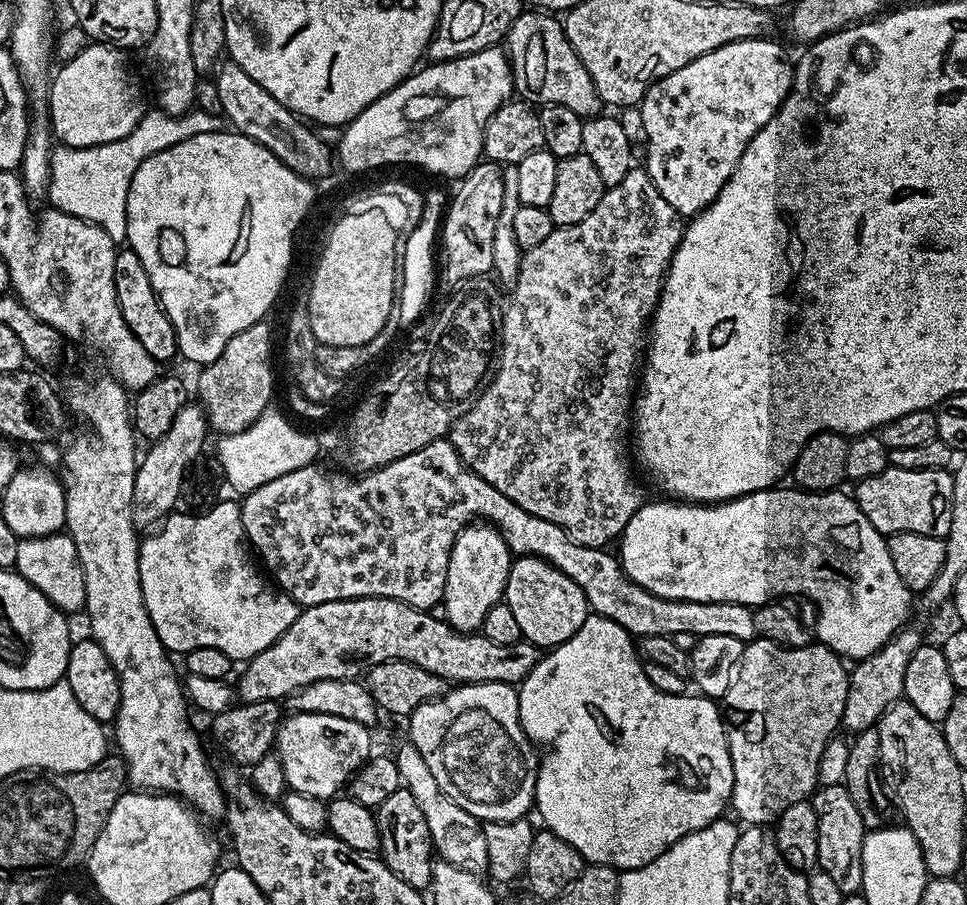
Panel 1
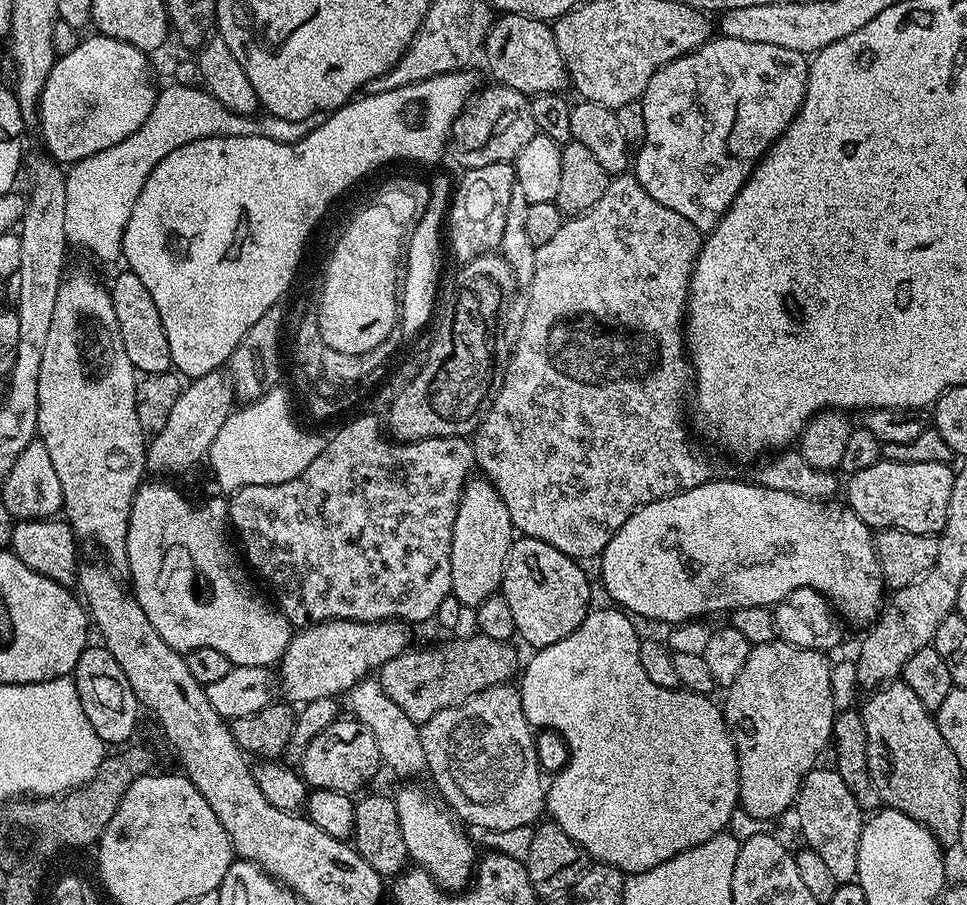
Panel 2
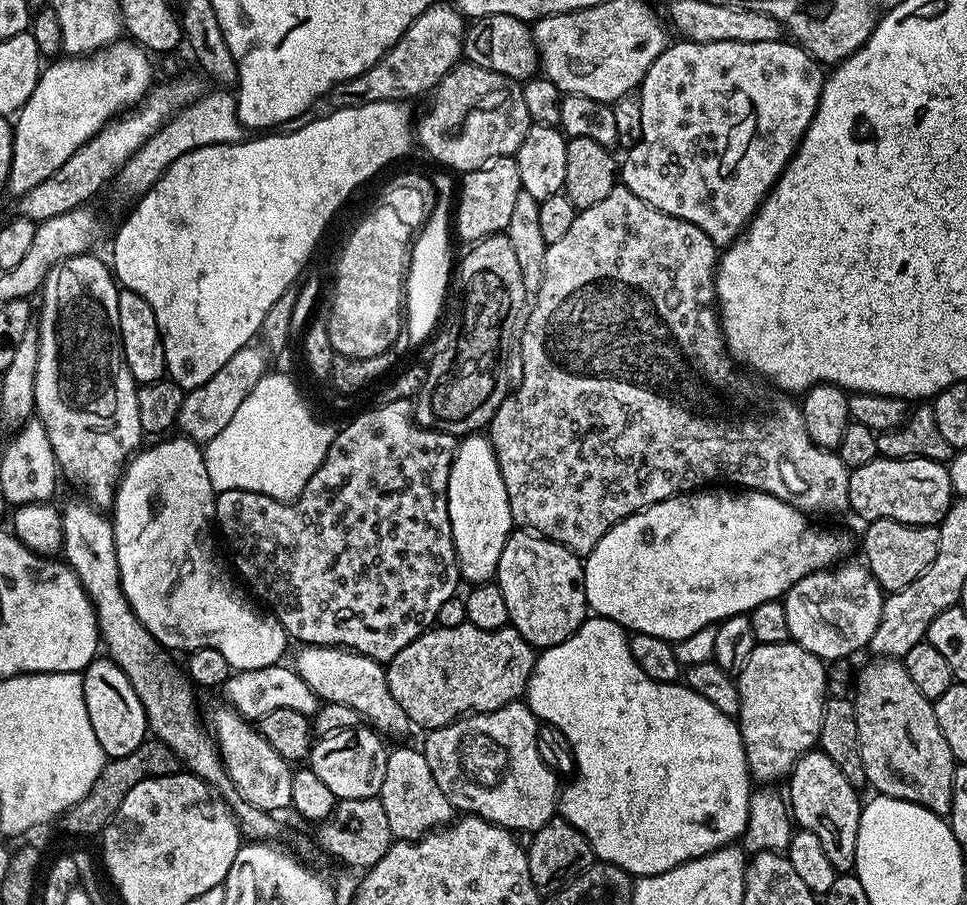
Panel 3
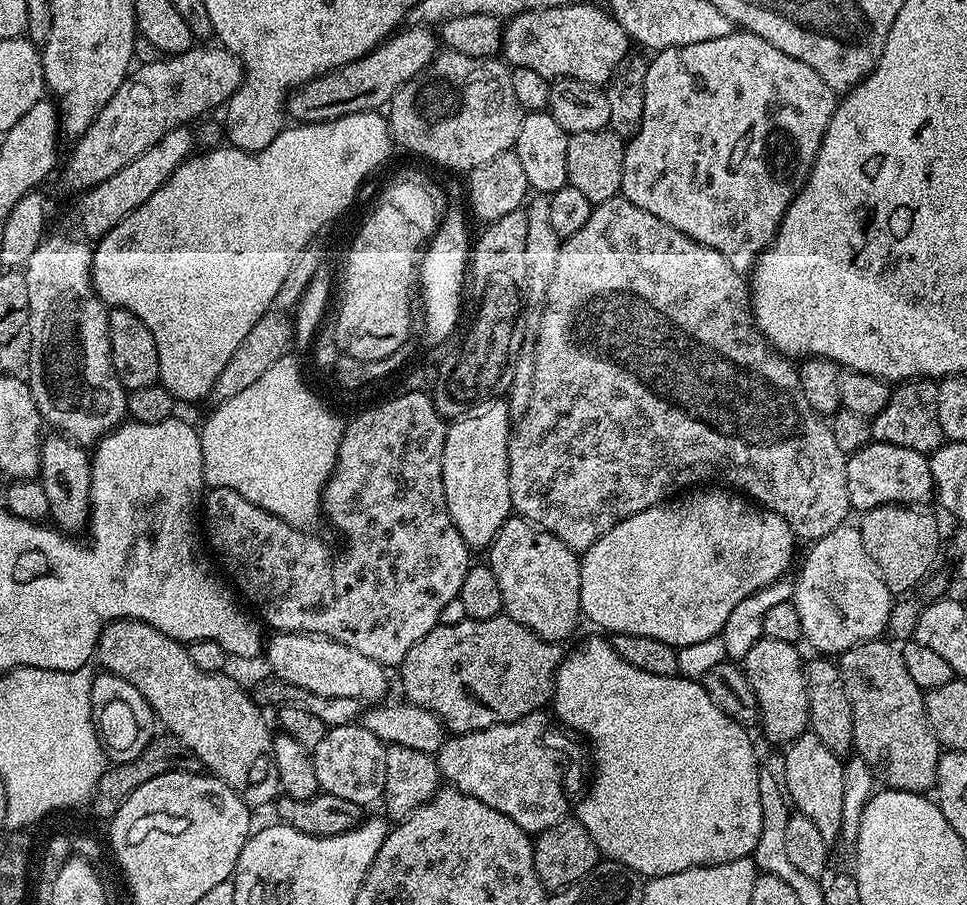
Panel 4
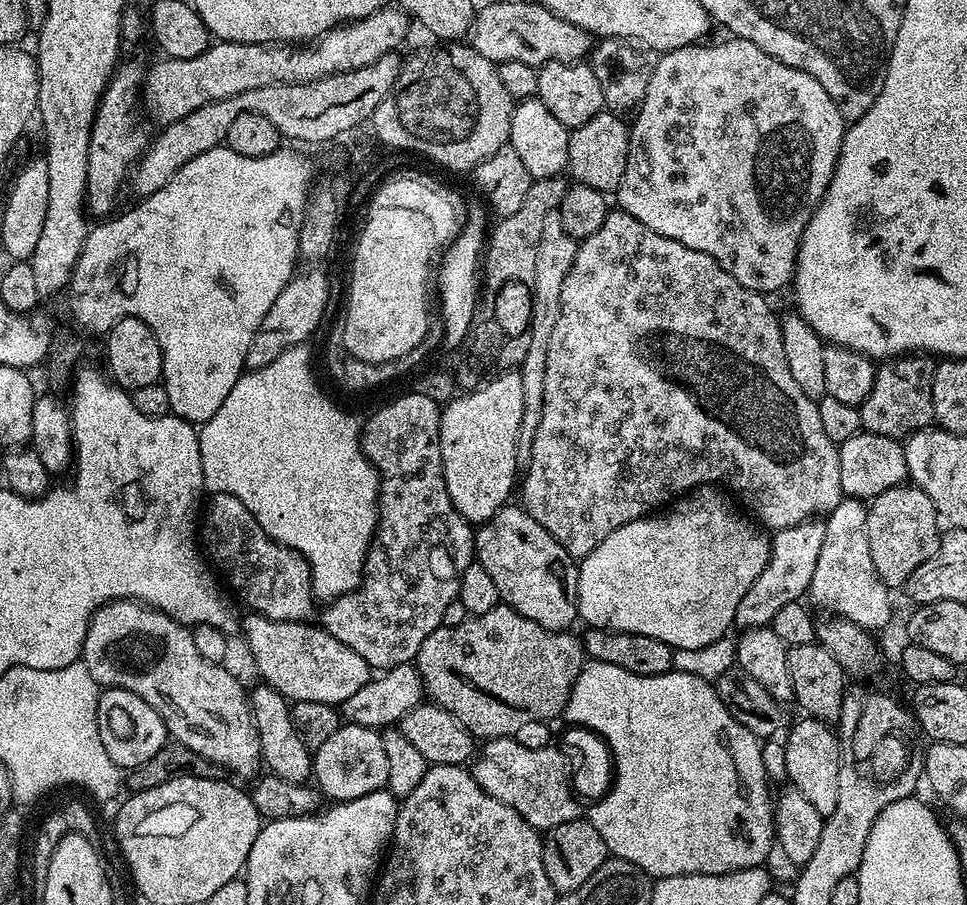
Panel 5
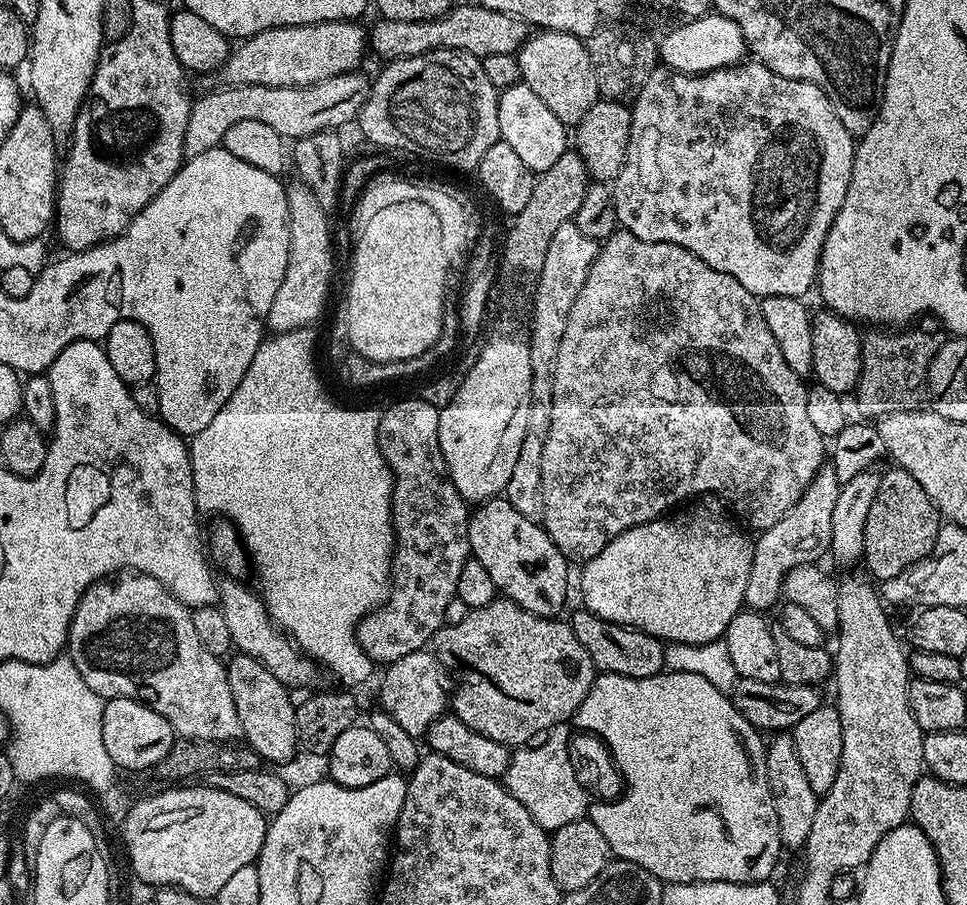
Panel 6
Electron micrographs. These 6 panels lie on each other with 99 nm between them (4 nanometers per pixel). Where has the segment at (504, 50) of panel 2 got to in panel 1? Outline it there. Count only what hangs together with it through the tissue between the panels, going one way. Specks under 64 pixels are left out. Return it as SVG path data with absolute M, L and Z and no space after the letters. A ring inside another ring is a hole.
M524 10L510 26L506 37L508 60L512 63L512 87L519 99L533 105L567 106L574 114L585 118L601 115L602 101L586 66L582 66L582 58L574 54L574 46L570 46L570 38L566 38L563 23L555 15L544 10Z

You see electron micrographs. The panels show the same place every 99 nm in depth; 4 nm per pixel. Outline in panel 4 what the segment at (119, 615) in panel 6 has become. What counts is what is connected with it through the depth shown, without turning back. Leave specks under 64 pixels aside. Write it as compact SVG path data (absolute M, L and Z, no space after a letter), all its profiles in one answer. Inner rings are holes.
M114 620L110 624L104 626L104 631L100 633L100 641L96 644L96 656L100 660L100 668L105 672L113 672L118 678L128 680L136 687L138 694L142 694L142 698L146 698L146 702L150 705L153 713L161 725L164 724L171 735L180 739L191 752L200 759L201 765L211 775L220 777L224 780L234 791L244 799L244 803L248 805L249 809L257 810L263 804L271 805L273 801L281 795L280 783L278 782L278 766L274 766L274 746L272 745L272 738L274 735L273 729L268 729L268 720L260 713L260 708L254 701L248 697L248 692L235 680L234 677L228 676L224 672L203 672L198 670L198 666L194 666L194 662L190 662L190 654L187 647L181 641L170 638L166 634L162 634L162 630L158 630L154 626L150 626L141 620Z

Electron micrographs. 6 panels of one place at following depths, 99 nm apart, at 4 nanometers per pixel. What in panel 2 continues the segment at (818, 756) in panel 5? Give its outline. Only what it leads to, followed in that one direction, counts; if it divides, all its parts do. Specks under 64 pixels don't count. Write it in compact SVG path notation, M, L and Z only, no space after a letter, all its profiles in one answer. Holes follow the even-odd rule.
M817 766L806 774L800 795L796 797L795 812L800 819L803 843L824 859L837 885L853 883L858 870L858 842L862 838L866 813L858 806L854 794L850 794L850 786L842 782L835 767Z

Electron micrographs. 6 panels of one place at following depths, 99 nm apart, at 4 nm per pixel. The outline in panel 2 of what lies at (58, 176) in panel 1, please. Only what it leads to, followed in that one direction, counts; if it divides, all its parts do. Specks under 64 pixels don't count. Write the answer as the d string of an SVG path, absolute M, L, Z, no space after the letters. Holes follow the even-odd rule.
M175 82L169 85L169 88L161 87L157 91L154 110L150 110L146 122L142 122L142 126L138 126L134 134L122 138L122 142L114 142L114 146L98 154L90 154L90 158L82 158L67 169L64 181L66 182L66 230L69 241L73 245L78 244L85 248L90 255L97 256L104 264L112 264L115 260L121 259L124 251L124 231L130 222L134 202L138 202L138 194L142 194L142 186L146 186L146 178L150 178L150 170L154 170L154 166L158 166L158 162L162 162L166 154L178 150L178 146L186 146L190 142L211 136L265 136L274 142L293 144L306 138L306 134L310 134L321 122L319 115L307 116L301 120L287 120L267 114L243 116L222 106L222 102L218 102L218 98L214 98L204 88L191 88Z

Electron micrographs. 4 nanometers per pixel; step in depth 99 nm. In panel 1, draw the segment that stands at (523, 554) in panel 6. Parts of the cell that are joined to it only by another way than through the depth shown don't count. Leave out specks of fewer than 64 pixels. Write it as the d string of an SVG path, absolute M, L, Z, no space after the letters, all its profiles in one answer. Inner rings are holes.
M517 556L510 566L503 603L510 606L514 619L518 621L521 637L541 650L557 648L566 642L590 618L586 594L578 582L573 582L550 562L537 556Z

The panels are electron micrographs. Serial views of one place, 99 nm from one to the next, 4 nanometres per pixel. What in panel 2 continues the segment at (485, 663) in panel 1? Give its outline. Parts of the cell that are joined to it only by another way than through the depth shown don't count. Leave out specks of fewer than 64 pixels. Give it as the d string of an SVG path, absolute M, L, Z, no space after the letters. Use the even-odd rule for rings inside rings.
M324 620L321 624L309 624L307 628L299 629L286 646L284 657L278 661L278 688L284 691L283 699L303 706L316 698L343 697L359 680L371 677L381 664L409 651L408 631L409 625L399 620L380 620L376 624L357 620Z

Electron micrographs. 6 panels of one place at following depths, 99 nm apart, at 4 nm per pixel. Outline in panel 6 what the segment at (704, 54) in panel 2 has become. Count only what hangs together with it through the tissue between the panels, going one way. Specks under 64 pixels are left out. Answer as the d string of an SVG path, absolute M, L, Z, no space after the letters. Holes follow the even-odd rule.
M752 58L728 68L701 72L698 76L676 72L667 66L658 66L648 75L639 92L635 93L630 107L630 146L626 150L622 174L618 174L611 185L617 225L623 231L634 234L634 238L642 238L642 242L670 242L674 246L690 250L714 270L730 274L730 278L738 278L738 282L742 282L742 286L746 286L746 290L750 290L750 294L758 298L774 294L807 297L807 292L811 288L813 291L820 274L820 255L826 242L826 234L846 198L856 153L854 137L850 130L846 130L846 126L842 126L842 118L838 118L836 113L837 105L833 104L829 96L816 84L782 78L782 74L774 74L774 70Z

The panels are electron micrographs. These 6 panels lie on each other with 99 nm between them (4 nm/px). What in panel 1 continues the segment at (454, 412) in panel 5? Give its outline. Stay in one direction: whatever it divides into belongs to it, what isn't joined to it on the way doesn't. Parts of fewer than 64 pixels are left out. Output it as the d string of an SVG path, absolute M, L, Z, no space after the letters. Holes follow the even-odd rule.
M473 522L461 530L454 546L450 550L450 566L446 570L446 590L443 604L446 606L446 620L451 628L458 632L475 633L483 629L486 614L490 614L490 606L501 603L506 590L506 582L513 562L512 551L506 546L502 534L487 522Z

